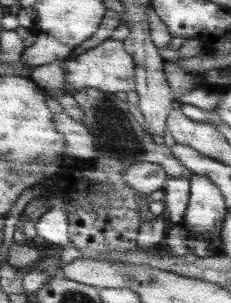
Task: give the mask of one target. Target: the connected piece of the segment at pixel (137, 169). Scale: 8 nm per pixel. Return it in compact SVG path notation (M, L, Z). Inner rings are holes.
M134 163L124 173L124 179L140 195L152 195L154 191L164 191L166 183L170 181L166 169L156 163Z

